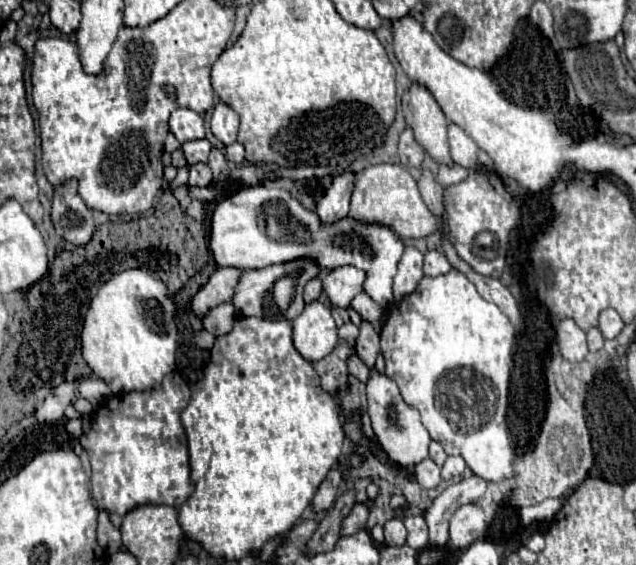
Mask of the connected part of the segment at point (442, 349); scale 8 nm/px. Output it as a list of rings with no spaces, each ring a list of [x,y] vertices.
[[[456,268],[444,276],[424,276],[412,294],[390,306],[380,344],[386,360],[386,376],[398,384],[404,402],[420,412],[430,438],[440,442],[446,454],[462,456],[466,466],[488,482],[504,482],[516,476],[516,454],[506,422],[516,330],[496,304],[486,302]]]

